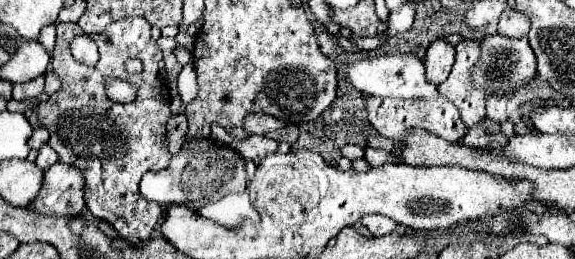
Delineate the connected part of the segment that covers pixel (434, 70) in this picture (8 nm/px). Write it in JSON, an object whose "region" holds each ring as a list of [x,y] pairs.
{"region":[[[439,38],[429,46],[427,56],[423,60],[427,70],[425,76],[429,78],[429,82],[435,82],[435,86],[439,86],[449,76],[453,62],[455,62],[455,48]]]}

